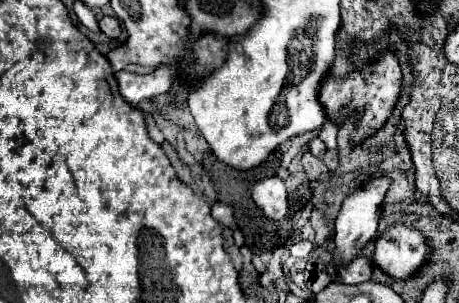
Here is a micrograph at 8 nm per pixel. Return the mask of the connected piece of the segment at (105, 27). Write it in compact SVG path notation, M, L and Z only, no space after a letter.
M103 17L99 21L99 27L109 39L117 39L121 35L121 27L119 27L119 21L115 17Z

